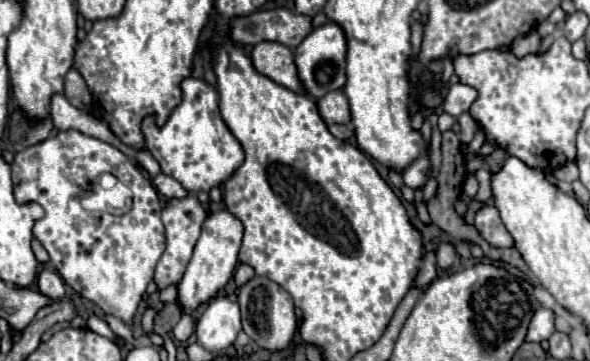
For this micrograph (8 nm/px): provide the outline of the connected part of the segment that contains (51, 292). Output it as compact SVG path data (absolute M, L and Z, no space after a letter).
M46 268L38 274L38 288L50 300L60 300L60 298L64 298L64 292L66 292L66 284L60 278L60 274L50 268Z

